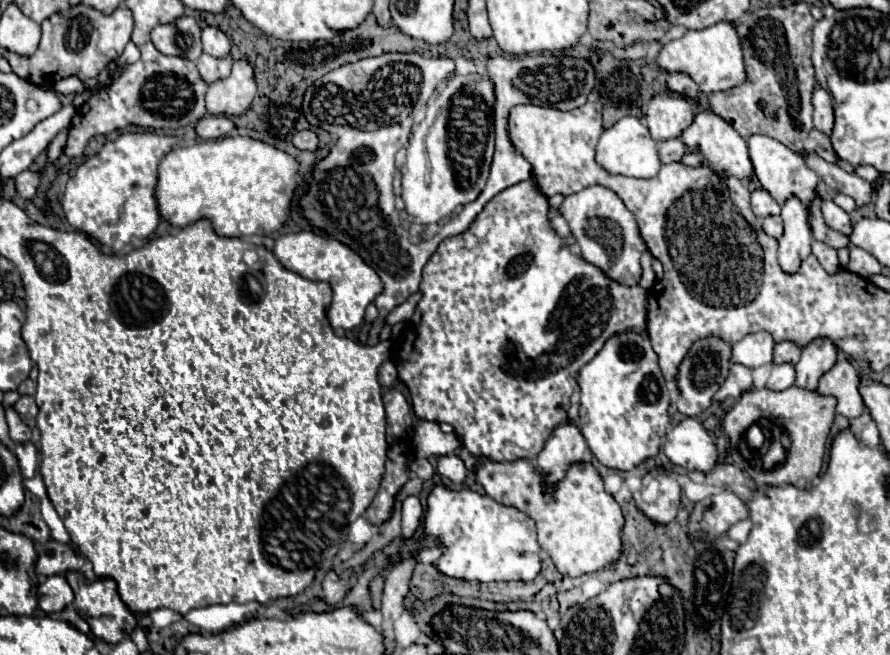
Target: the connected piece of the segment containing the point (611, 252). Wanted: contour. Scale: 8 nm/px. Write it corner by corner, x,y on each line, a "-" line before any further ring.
589,186
573,194
573,202
563,202
559,214
567,220
573,238
581,246
581,258
595,264
607,278
623,284
635,286
641,278
639,258
645,252
645,242
639,234
639,226
633,214
625,208
615,192
603,186

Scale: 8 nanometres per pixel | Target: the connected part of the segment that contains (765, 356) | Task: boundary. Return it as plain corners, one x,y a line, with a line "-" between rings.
769,332
747,334
743,340
731,346
731,362
743,364
747,368
759,368
773,360
775,340

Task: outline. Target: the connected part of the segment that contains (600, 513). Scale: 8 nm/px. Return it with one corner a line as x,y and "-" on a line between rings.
481,460
477,478
493,500
519,508
535,520
539,546
549,554
561,574
577,578
581,574
603,570
619,560
623,512
615,498
605,492
599,472
589,462
573,464
557,488
543,486
543,478
529,464
529,460

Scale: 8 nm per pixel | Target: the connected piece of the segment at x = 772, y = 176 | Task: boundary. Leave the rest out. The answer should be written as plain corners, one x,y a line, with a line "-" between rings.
755,134
749,138
749,156
751,156
751,162
755,166
755,176
759,178
759,182
763,184
763,188
771,194
771,198
783,206
783,200
787,200
787,196
795,196
799,198
805,208
807,204
811,204
811,200
815,200
817,196
817,174
813,170
809,170
803,162
803,158
795,152
791,152
787,146
783,146
781,142
769,138
769,136
761,136
761,134

